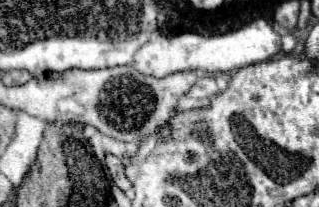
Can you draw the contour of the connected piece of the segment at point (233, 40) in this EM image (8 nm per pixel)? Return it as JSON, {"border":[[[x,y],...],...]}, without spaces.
{"border":[[[257,18],[237,30],[225,32],[225,34],[213,34],[213,36],[199,36],[195,32],[185,32],[173,38],[155,34],[145,46],[141,46],[133,58],[135,70],[147,76],[165,78],[171,72],[181,70],[235,70],[249,64],[259,64],[275,58],[281,52],[281,34],[277,28],[267,22],[265,18]]]}

